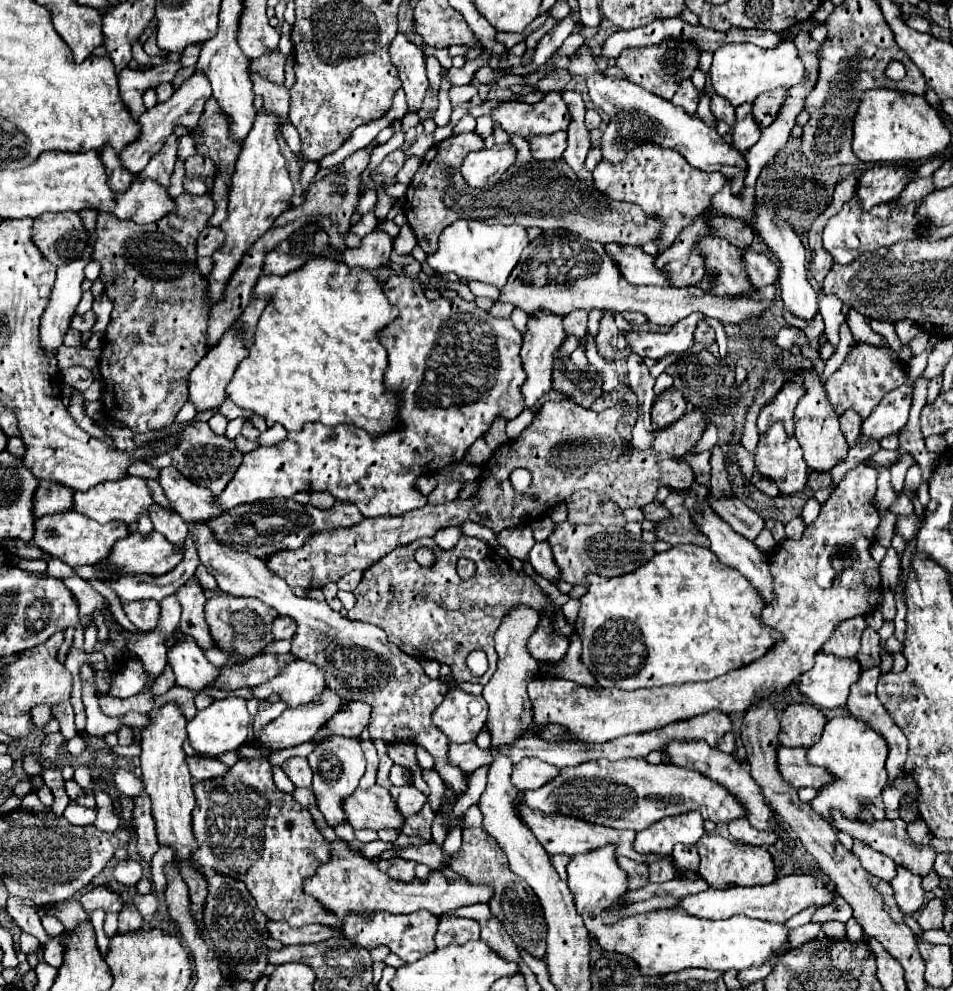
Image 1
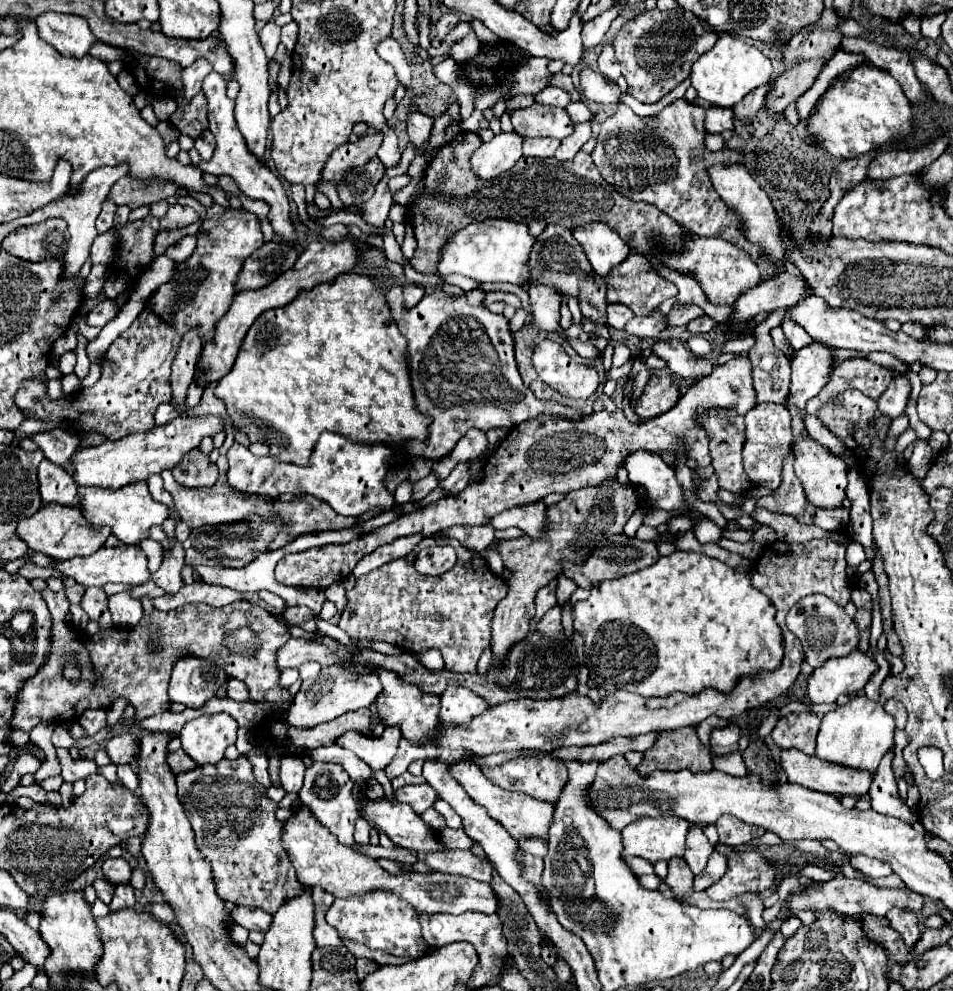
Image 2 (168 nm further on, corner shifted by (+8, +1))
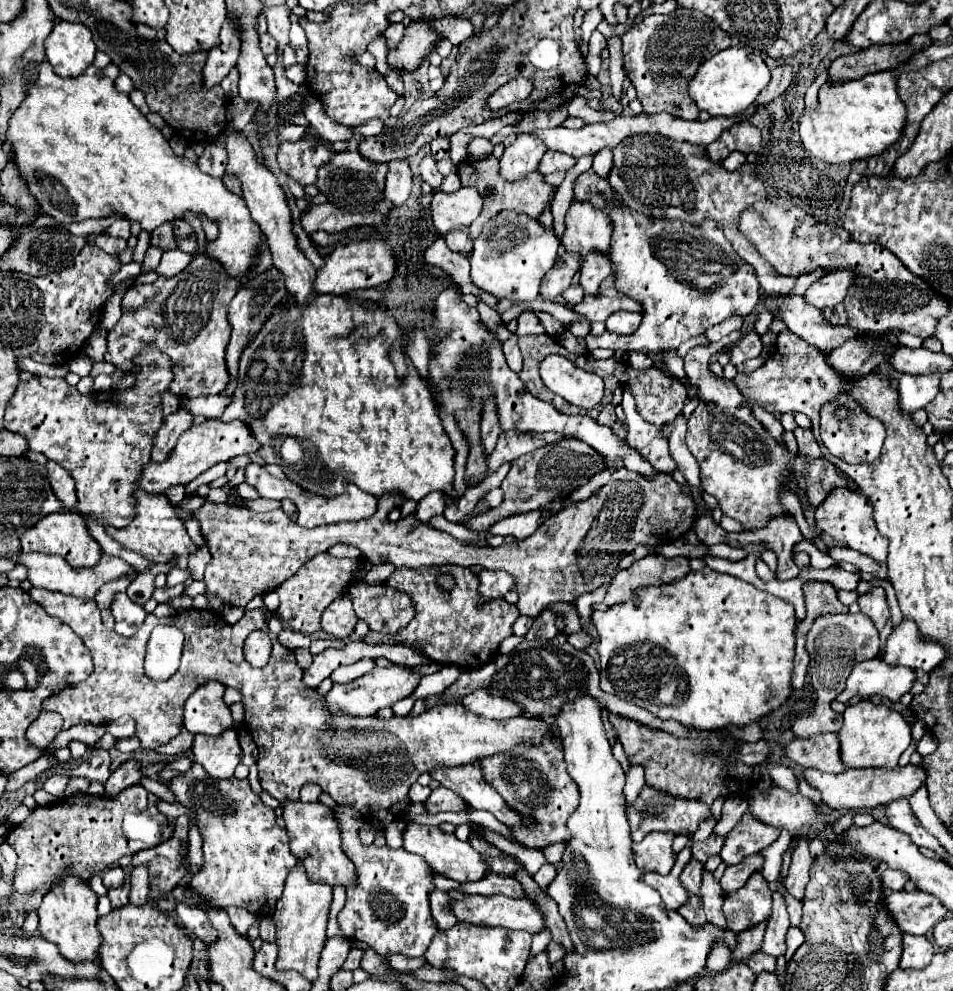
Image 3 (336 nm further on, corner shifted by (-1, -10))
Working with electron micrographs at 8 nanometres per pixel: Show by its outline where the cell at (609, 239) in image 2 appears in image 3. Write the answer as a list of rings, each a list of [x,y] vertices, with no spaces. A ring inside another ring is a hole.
[[[572,200],[564,224],[566,230],[562,236],[562,246],[568,252],[578,252],[582,258],[592,250],[602,254],[610,252],[612,222],[606,212],[594,208],[592,204]]]

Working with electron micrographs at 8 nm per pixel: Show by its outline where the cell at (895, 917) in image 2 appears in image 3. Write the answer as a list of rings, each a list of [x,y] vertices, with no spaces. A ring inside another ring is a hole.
[[[904,934],[904,944],[902,946],[904,946],[902,960],[900,960],[900,968],[902,970],[926,968],[930,964],[934,948],[932,948],[932,944],[924,936]]]

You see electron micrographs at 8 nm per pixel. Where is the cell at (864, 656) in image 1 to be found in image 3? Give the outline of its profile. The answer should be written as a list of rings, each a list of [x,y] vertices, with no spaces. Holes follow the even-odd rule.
[[[876,586],[876,588],[872,588],[870,592],[860,594],[860,596],[858,596],[858,604],[860,604],[860,610],[862,610],[862,612],[866,612],[866,614],[874,620],[876,628],[878,628],[878,630],[882,630],[882,628],[884,628],[884,624],[886,624],[886,620],[890,618],[884,588]]]

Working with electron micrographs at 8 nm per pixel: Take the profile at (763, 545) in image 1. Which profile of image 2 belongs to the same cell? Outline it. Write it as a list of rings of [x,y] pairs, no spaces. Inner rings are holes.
[[[724,530],[723,537],[735,542],[746,543],[750,542],[753,533],[744,530]]]

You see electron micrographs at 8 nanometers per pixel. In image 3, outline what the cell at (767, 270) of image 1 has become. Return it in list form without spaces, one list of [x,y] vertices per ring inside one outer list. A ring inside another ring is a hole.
[[[608,200],[608,216],[610,216],[612,226],[614,226],[612,242],[610,242],[610,260],[612,260],[612,268],[614,268],[612,276],[614,276],[614,280],[616,280],[616,288],[618,288],[618,292],[626,294],[628,298],[640,302],[644,320],[640,322],[640,326],[636,328],[636,332],[632,332],[630,336],[600,336],[600,338],[594,338],[594,336],[590,334],[590,336],[586,338],[588,350],[592,350],[592,348],[606,348],[606,346],[608,346],[608,348],[620,348],[620,350],[624,350],[624,352],[638,350],[638,352],[646,352],[646,354],[662,354],[662,352],[668,352],[668,350],[676,350],[684,340],[688,340],[688,338],[692,338],[692,336],[704,334],[706,328],[710,328],[710,326],[714,326],[714,324],[718,324],[718,322],[730,318],[732,314],[740,314],[740,316],[750,314],[750,312],[754,310],[754,306],[760,302],[760,284],[758,284],[758,280],[756,280],[754,268],[750,268],[750,264],[746,264],[746,262],[734,252],[730,240],[726,240],[722,228],[718,228],[718,224],[716,224],[714,220],[704,220],[704,222],[698,224],[696,228],[694,228],[692,224],[686,224],[686,222],[680,222],[680,220],[674,220],[674,222],[672,222],[672,220],[654,220],[652,216],[644,216],[644,214],[640,214],[640,212],[630,212],[630,208],[624,208],[624,204],[618,206],[616,200]]]

